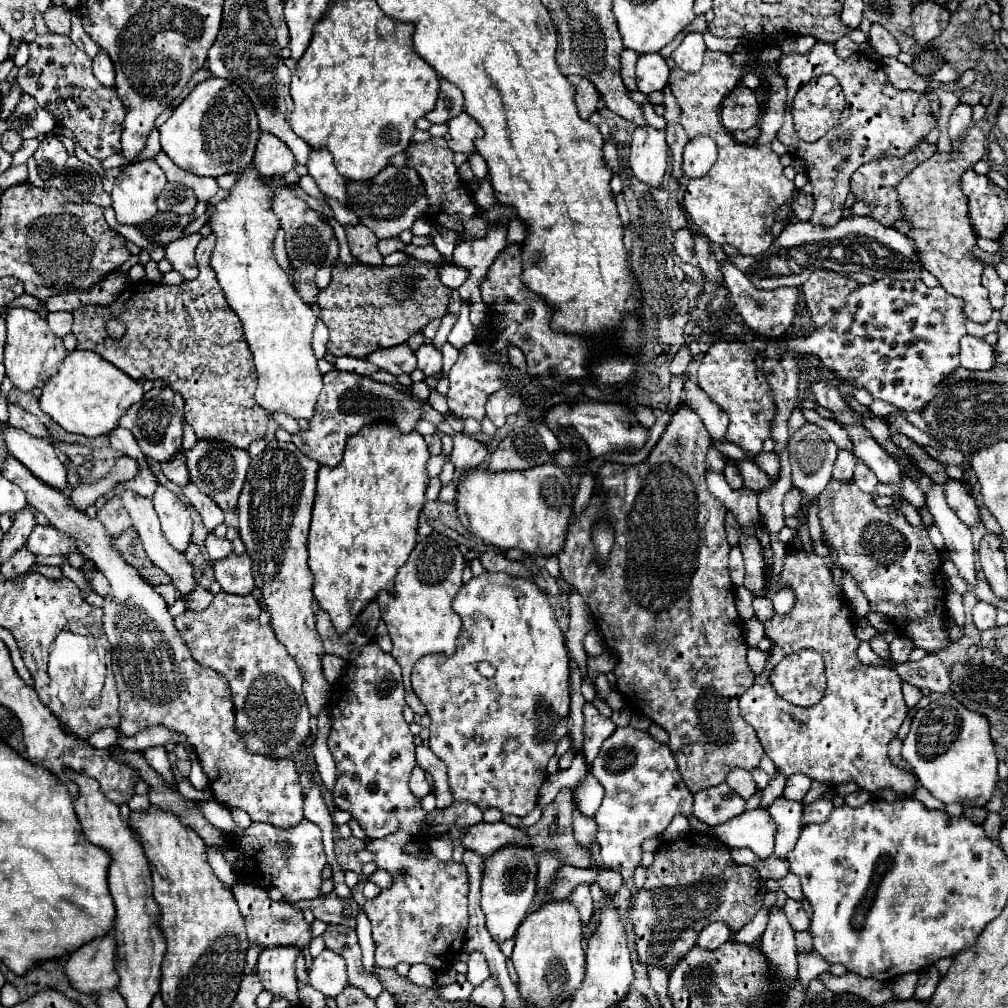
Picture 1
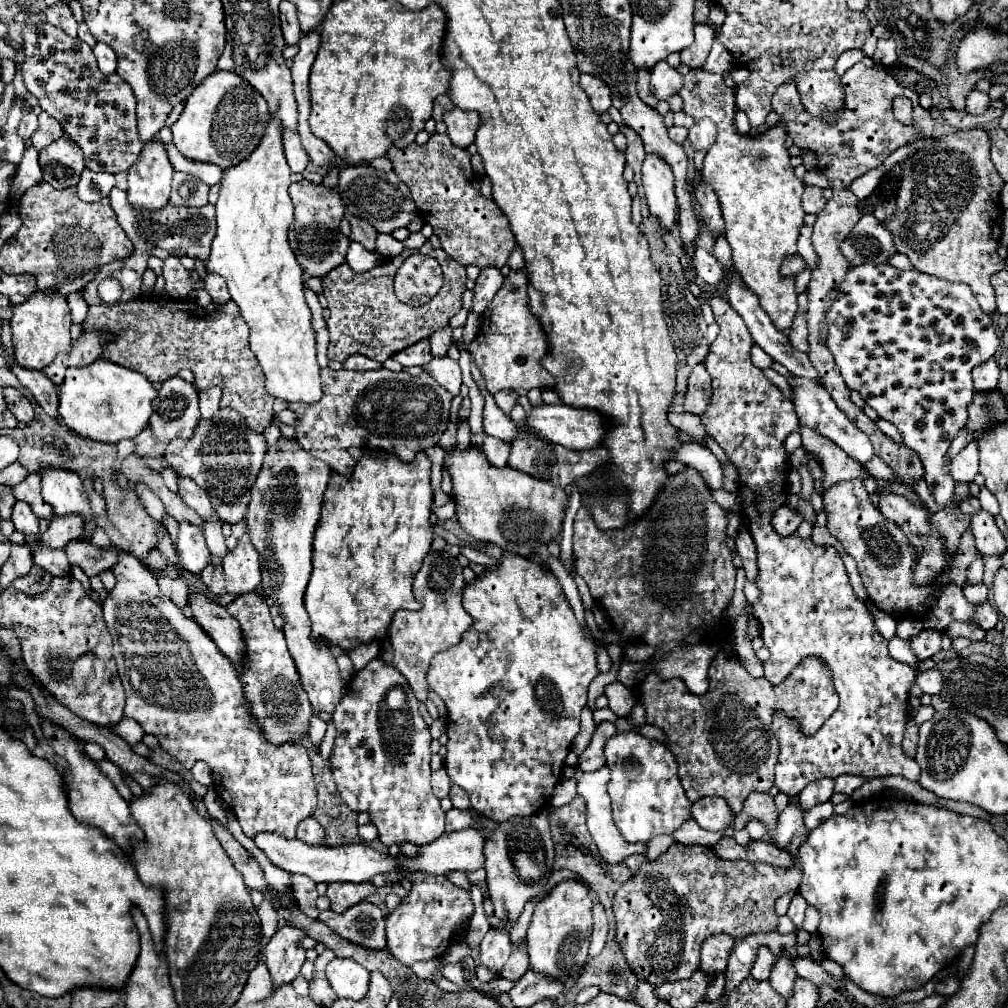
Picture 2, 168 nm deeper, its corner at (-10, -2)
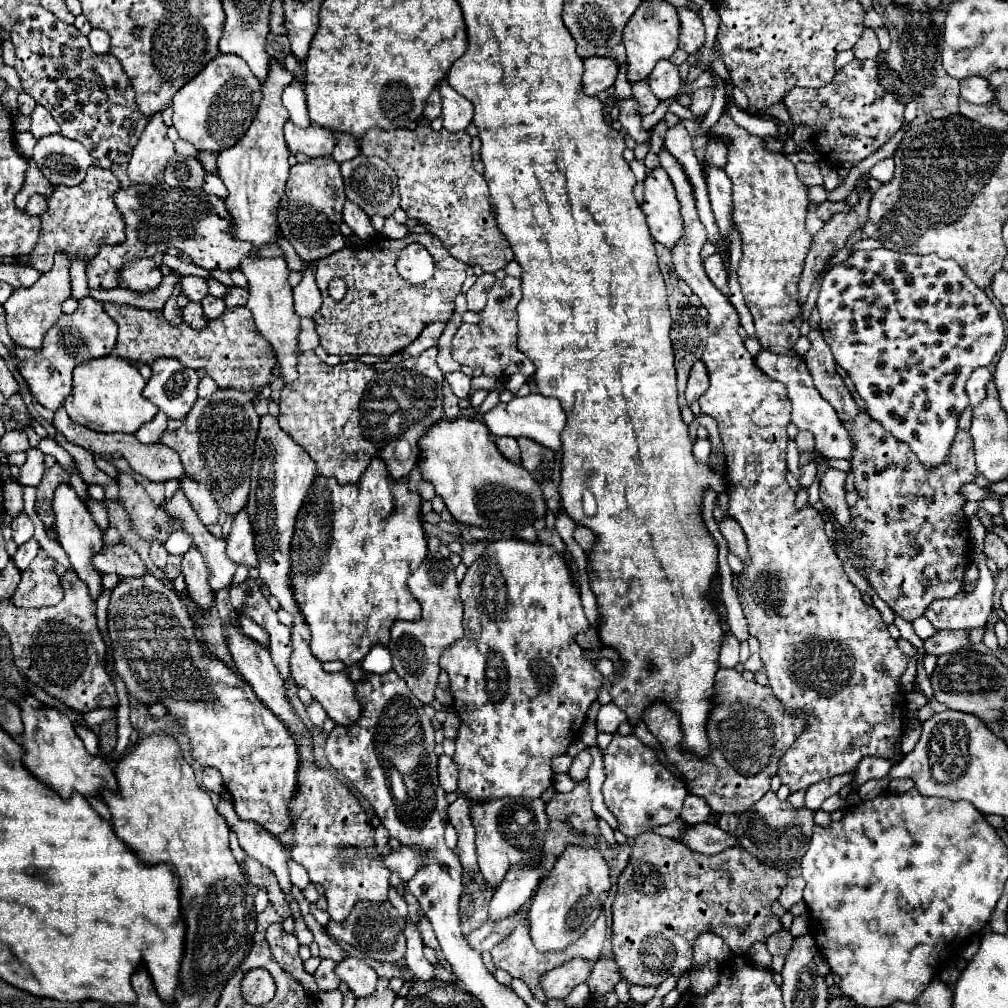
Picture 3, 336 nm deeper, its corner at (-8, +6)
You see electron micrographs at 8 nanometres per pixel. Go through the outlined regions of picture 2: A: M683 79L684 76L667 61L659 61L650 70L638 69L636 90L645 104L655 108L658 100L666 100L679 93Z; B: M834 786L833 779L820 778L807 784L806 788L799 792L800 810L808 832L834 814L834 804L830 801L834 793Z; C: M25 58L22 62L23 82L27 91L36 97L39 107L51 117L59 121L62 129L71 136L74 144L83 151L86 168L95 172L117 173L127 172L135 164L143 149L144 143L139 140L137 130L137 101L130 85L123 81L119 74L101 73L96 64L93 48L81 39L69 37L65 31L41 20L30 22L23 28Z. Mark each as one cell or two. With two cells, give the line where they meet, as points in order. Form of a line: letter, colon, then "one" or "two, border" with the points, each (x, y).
A: two, border (650, 70), (649, 89), (658, 99)
B: two, border (829, 801), (825, 800), (809, 808), (800, 808)
C: one

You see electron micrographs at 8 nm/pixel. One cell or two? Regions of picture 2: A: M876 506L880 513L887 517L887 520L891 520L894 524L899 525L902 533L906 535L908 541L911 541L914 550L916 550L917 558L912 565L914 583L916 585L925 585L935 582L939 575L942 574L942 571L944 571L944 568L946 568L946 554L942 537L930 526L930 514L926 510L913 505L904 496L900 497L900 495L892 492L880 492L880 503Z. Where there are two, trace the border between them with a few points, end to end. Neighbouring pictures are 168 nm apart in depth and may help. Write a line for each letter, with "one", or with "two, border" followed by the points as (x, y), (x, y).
A: one

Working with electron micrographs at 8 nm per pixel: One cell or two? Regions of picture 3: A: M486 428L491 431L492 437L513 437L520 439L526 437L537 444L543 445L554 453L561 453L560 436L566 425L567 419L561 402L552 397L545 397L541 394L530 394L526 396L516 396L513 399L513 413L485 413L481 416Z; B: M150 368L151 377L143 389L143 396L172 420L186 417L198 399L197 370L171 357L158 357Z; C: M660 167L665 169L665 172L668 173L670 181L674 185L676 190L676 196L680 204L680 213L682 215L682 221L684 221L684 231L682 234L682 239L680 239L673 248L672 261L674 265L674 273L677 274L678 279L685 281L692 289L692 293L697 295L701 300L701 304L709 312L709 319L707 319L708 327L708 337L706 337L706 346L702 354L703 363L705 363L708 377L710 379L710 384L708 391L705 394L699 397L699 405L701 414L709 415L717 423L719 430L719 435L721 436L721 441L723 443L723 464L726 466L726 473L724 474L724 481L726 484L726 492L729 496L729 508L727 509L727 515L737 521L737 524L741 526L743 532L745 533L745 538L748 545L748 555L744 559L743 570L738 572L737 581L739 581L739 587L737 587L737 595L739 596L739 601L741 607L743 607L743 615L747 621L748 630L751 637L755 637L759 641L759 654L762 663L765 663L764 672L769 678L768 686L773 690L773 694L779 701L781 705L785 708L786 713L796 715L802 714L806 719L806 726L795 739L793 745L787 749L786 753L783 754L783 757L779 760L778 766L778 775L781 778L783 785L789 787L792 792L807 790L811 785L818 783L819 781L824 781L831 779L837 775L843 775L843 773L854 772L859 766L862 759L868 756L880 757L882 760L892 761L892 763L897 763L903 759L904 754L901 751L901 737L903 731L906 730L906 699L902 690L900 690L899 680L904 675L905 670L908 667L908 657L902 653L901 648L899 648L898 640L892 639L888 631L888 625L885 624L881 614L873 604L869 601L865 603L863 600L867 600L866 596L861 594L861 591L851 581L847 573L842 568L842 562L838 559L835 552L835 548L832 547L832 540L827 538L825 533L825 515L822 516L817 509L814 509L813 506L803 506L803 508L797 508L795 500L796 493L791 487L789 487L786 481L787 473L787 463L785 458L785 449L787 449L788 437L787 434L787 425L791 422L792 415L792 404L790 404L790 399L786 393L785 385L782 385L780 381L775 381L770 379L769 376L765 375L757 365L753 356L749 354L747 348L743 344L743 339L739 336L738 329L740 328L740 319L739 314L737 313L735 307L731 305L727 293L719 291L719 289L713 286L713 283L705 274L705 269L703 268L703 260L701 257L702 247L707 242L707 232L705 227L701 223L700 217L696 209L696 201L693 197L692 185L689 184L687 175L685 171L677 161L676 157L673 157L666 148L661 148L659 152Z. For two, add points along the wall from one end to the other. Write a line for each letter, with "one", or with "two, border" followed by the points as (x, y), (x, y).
A: one
B: one
C: one

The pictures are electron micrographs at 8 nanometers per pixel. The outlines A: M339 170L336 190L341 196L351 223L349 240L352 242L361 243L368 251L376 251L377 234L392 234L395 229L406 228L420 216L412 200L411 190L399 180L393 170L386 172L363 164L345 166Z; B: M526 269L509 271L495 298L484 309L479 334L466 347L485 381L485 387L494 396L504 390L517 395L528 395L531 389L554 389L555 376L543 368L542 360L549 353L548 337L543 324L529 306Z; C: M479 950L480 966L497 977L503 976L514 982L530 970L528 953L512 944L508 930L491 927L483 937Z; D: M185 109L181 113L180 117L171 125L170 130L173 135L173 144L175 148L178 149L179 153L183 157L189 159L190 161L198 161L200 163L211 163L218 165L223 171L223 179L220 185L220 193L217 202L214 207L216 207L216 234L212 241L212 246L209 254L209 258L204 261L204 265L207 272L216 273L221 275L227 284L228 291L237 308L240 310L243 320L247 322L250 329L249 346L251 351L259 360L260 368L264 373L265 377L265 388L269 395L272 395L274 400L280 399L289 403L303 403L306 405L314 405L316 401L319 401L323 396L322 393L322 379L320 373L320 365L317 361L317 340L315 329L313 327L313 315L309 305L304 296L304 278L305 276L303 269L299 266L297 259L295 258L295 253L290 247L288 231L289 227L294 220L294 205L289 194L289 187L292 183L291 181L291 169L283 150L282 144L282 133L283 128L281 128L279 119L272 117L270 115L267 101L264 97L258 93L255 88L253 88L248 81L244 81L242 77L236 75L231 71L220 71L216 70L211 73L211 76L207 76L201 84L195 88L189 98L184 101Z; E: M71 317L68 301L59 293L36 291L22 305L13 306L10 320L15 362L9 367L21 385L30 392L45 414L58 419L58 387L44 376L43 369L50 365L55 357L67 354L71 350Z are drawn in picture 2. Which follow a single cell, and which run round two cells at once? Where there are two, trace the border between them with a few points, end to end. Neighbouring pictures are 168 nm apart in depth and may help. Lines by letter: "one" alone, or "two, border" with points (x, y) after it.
A: two, border (349, 217), (354, 215), (367, 220), (378, 233)
B: one
C: two, border (513, 945), (507, 960), (500, 975)
D: two, border (271, 116), (266, 124), (265, 132), (255, 148), (240, 162), (224, 170)
E: two, border (15, 362), (30, 370), (42, 371)

